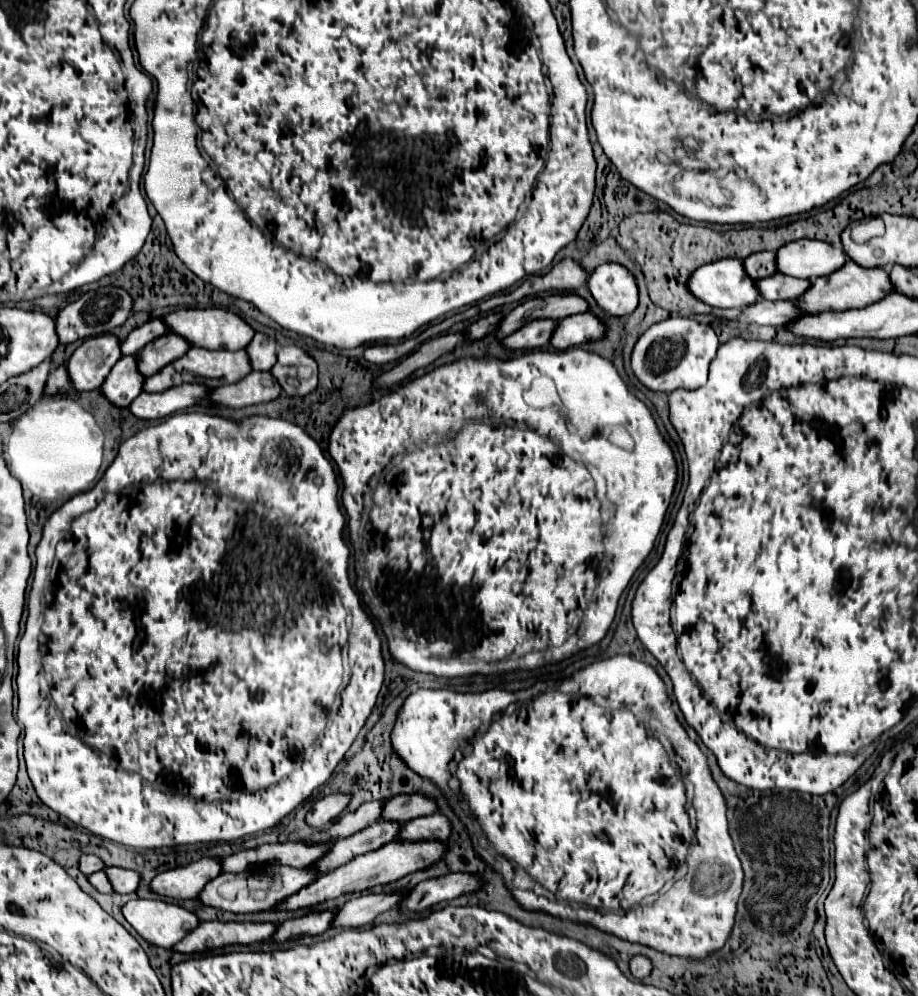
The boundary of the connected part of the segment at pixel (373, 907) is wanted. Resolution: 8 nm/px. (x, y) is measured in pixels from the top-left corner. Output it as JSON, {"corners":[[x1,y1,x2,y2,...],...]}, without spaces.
{"corners":[[393,892,393,894,363,894,357,898,351,898,341,906,331,922,331,928,363,928,373,924,375,916,381,912,395,908,405,894]]}

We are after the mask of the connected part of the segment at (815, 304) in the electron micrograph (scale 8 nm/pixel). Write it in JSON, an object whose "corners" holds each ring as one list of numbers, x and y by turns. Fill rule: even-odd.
{"corners":[[847,260,841,270,835,274,829,274,827,278,815,278,811,286,795,300,795,306,803,314,813,312,839,312,839,310,853,310,853,308,865,308,869,304,879,302,879,298,885,298,891,292,891,284,887,282,885,270,863,270,861,266,855,266,855,262]]}

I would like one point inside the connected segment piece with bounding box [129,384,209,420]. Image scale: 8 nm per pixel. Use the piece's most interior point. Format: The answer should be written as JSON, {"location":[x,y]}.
{"location":[146,406]}

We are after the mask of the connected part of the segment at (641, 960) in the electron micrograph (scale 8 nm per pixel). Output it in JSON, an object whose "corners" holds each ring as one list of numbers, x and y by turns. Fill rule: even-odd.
{"corners":[[635,956,635,958,631,958,629,970,631,970,631,974,633,974,635,978,641,980,641,978,649,976,649,972,651,972,651,962,649,962,645,956]]}

